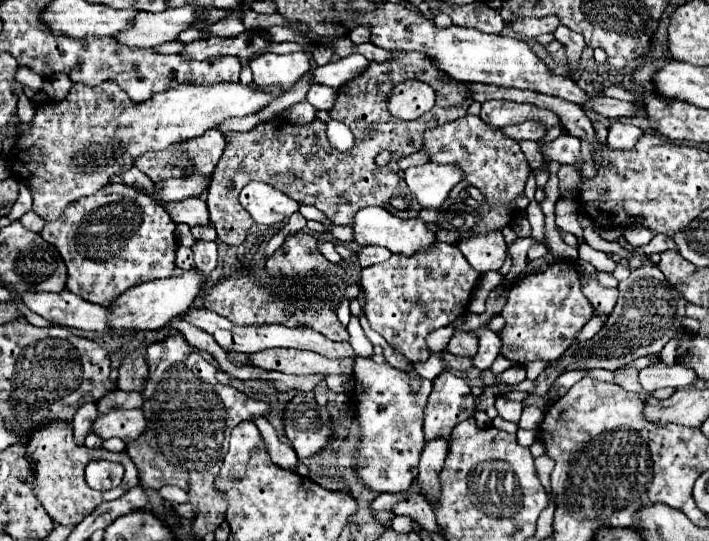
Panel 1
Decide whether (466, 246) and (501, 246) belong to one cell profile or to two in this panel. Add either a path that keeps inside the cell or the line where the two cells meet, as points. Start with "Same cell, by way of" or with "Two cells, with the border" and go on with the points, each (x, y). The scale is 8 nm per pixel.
Same cell, by way of (484, 246)

